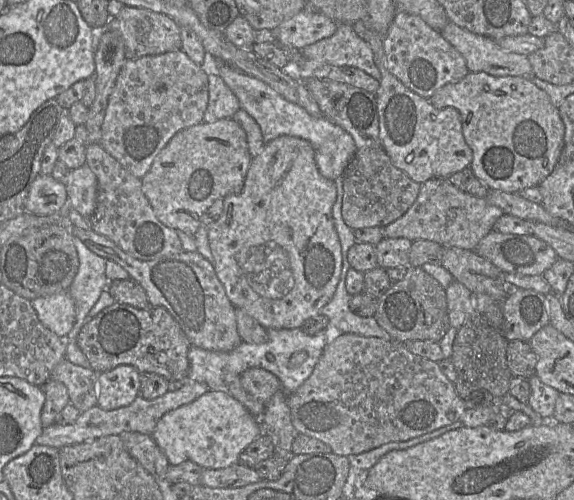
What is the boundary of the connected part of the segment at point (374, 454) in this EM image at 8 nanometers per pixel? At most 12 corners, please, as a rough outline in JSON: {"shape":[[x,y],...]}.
{"shape":[[457,421],[407,441],[348,456],[353,472],[368,472],[386,453],[410,448],[462,426]]}

